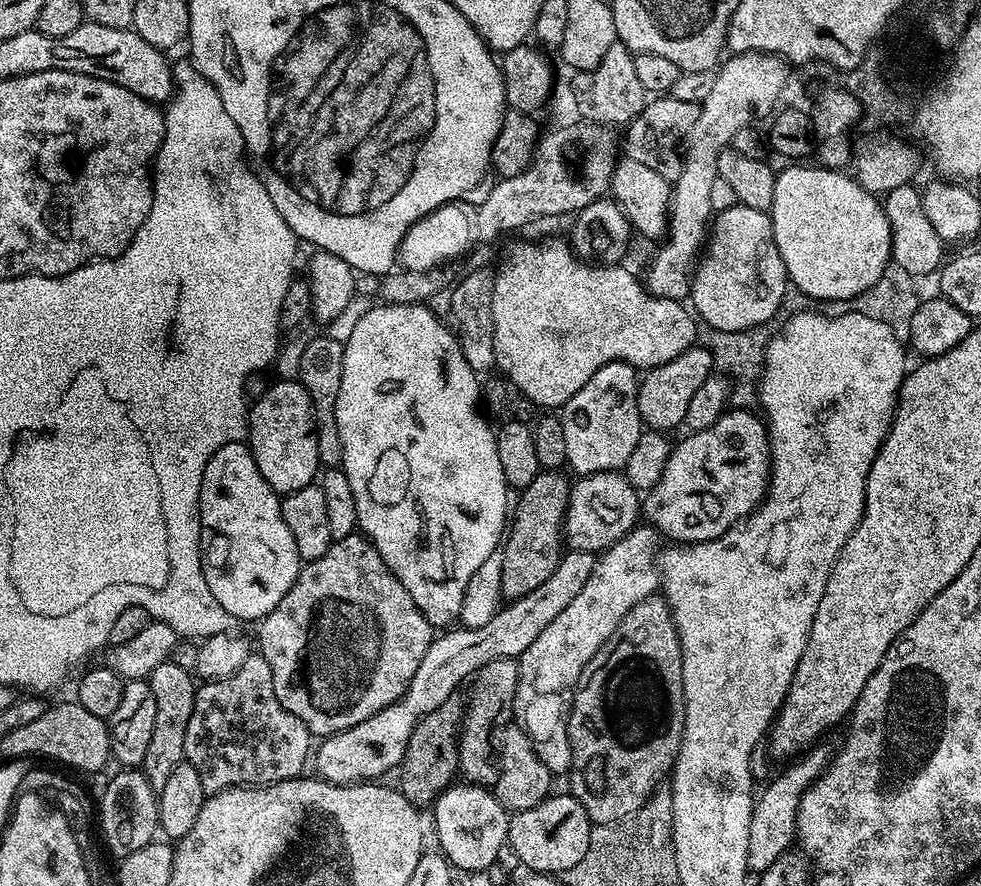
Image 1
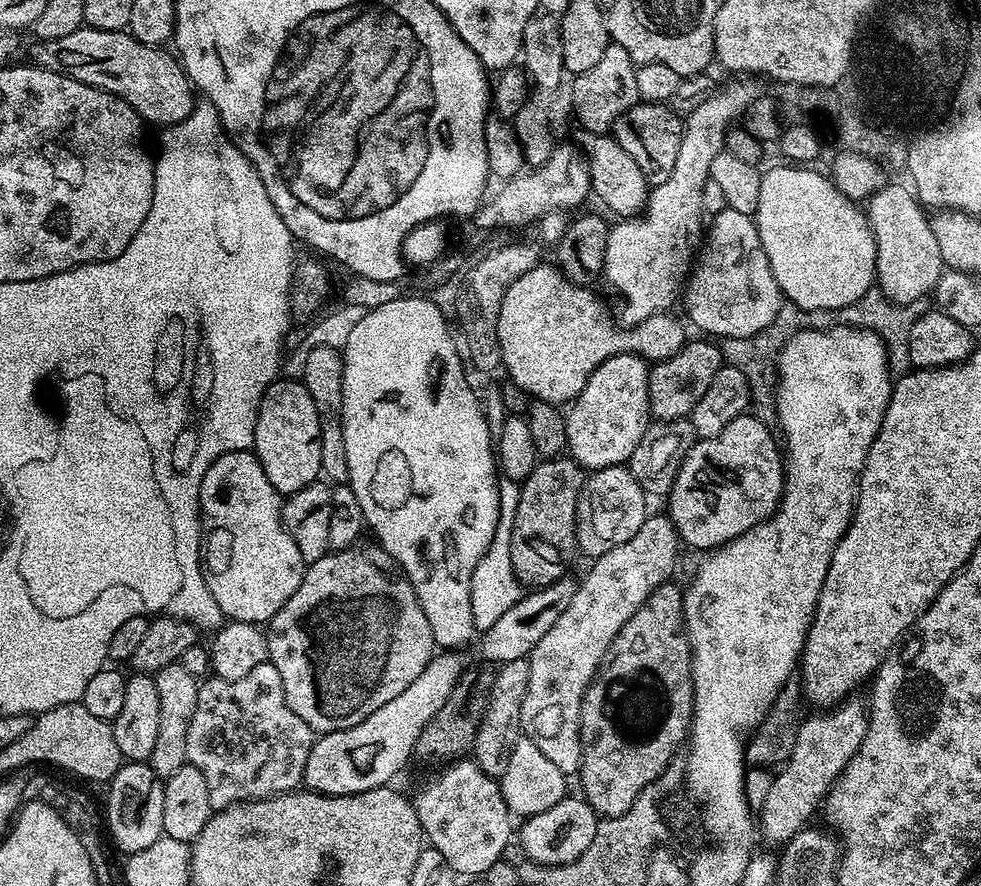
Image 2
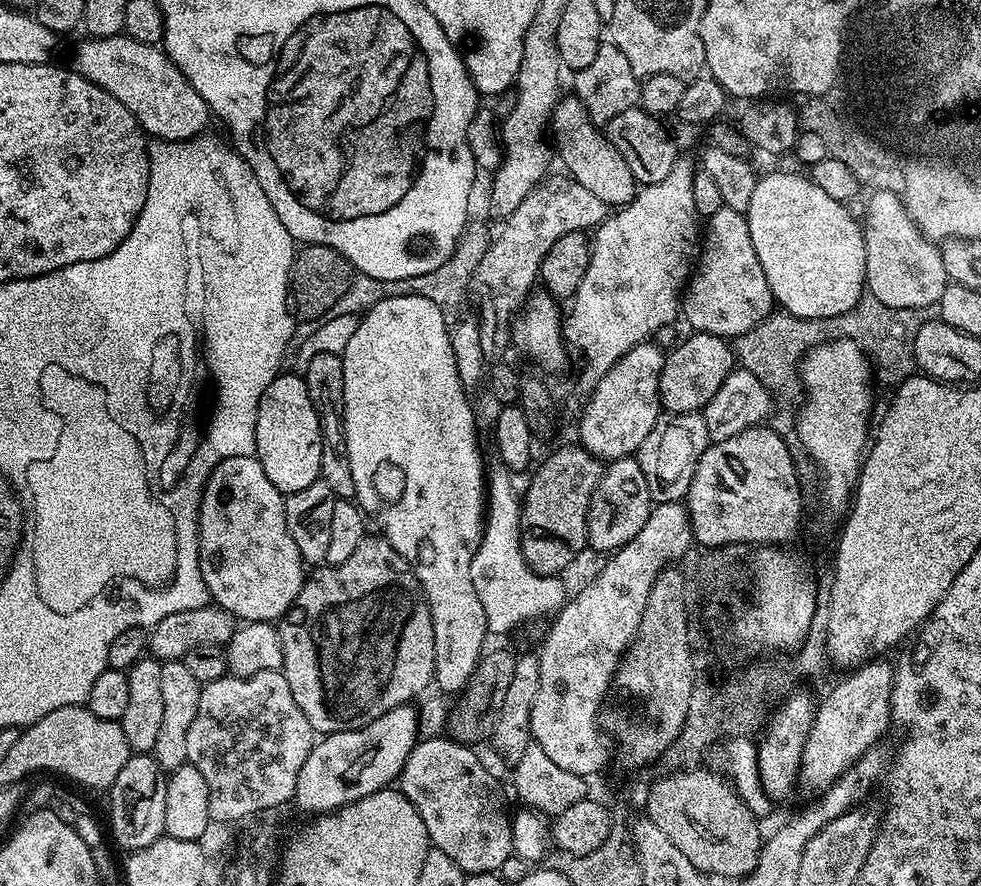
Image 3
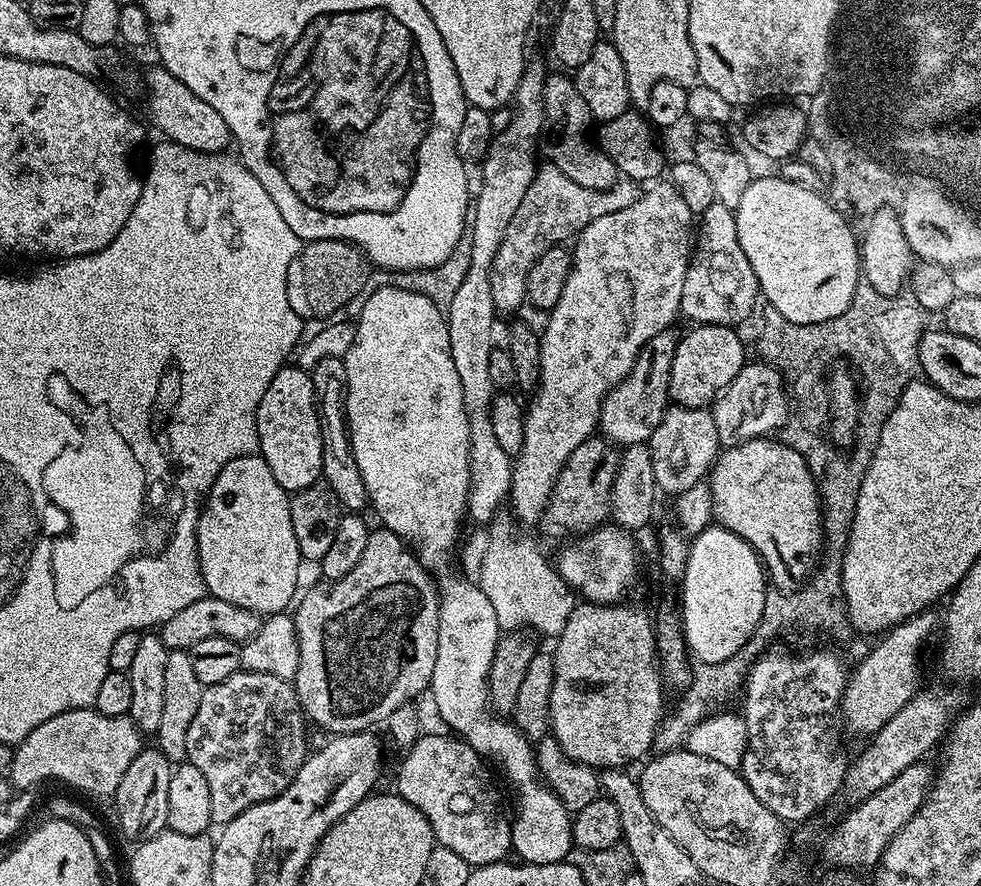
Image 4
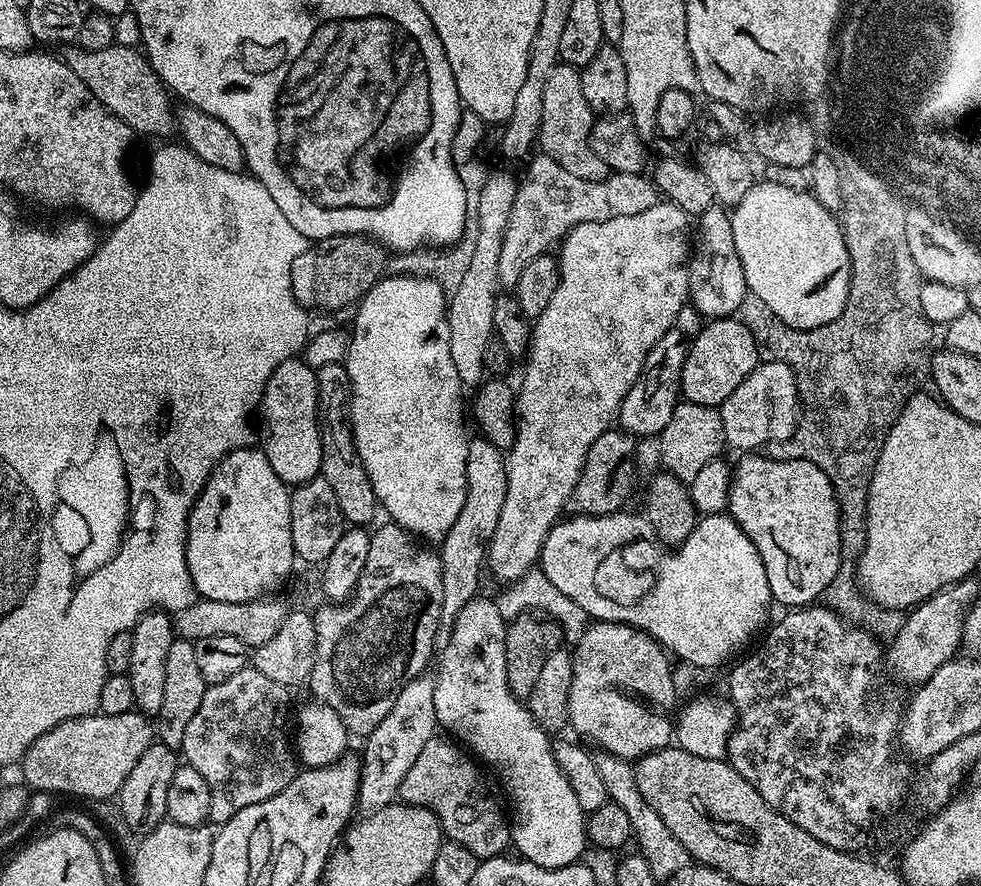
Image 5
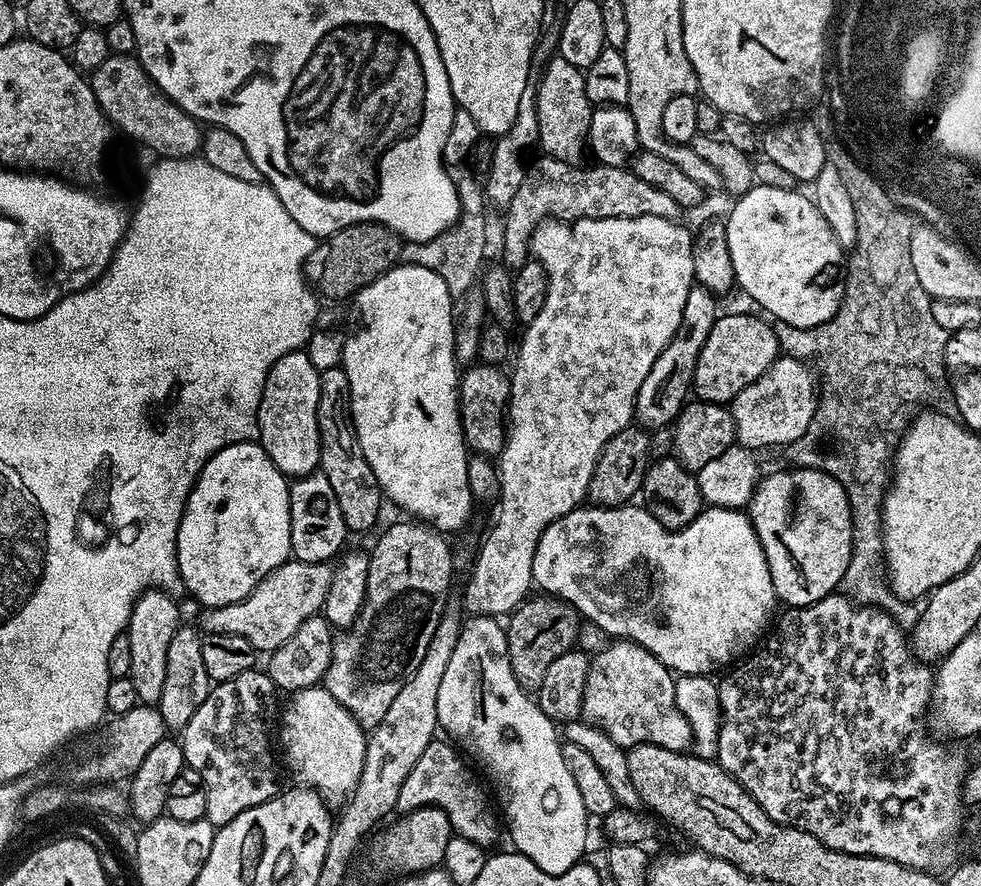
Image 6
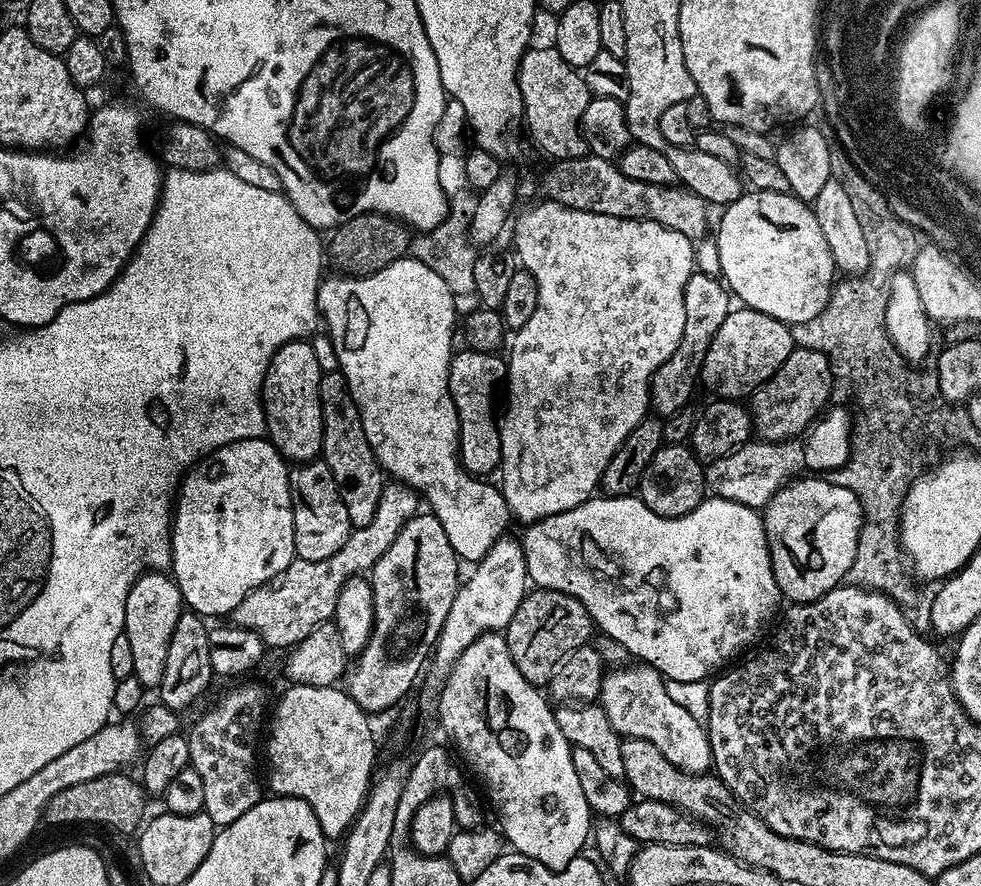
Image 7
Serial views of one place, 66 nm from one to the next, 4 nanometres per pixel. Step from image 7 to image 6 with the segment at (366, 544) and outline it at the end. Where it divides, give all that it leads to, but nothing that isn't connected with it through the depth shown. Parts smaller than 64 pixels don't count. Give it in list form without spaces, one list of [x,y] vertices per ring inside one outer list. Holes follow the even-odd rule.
[[[289,558],[285,564],[278,566],[246,598],[238,602],[230,602],[230,606],[205,608],[199,614],[198,628],[204,634],[238,634],[238,638],[246,638],[257,653],[270,654],[288,642],[311,616],[317,615],[326,602],[326,594],[330,590],[330,578],[333,565],[325,562],[302,562]]]

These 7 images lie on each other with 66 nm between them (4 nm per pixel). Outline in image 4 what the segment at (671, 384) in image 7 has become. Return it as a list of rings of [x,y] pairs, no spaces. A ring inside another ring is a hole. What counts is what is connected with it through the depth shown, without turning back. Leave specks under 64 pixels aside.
[[[669,330],[654,334],[650,343],[636,355],[630,374],[618,386],[608,391],[608,397],[600,407],[599,431],[604,439],[611,440],[617,446],[643,444],[658,430],[662,414],[670,407],[668,383],[670,366],[674,366],[674,350],[677,333]]]

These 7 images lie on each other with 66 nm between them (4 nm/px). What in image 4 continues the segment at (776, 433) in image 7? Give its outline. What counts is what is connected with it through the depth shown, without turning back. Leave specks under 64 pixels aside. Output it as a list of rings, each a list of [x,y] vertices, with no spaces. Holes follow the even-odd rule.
[[[763,362],[745,363],[742,370],[712,401],[710,411],[714,427],[718,429],[718,442],[724,448],[733,448],[742,442],[768,438],[772,432],[783,429],[790,415],[790,401],[780,372]]]

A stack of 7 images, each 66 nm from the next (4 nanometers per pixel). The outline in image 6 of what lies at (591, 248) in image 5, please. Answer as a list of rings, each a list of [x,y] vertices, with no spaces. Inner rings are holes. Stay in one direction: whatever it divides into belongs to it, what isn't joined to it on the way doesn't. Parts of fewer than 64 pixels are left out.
[[[653,216],[582,219],[571,221],[571,223],[549,218],[534,230],[530,252],[548,275],[546,302],[542,306],[542,311],[538,313],[538,318],[534,318],[534,322],[530,322],[523,329],[524,337],[520,340],[520,365],[514,370],[511,369],[510,372],[512,385],[506,417],[508,437],[498,457],[500,517],[497,518],[496,525],[489,530],[488,537],[481,542],[480,549],[476,552],[476,561],[472,564],[472,581],[469,582],[464,592],[462,591],[462,608],[465,613],[472,616],[504,618],[515,612],[525,600],[529,599],[533,591],[531,590],[532,571],[536,568],[536,547],[539,546],[540,539],[543,536],[545,539],[554,521],[570,514],[575,508],[585,503],[592,475],[600,460],[600,455],[604,453],[604,447],[610,442],[610,438],[614,438],[622,429],[633,423],[638,390],[642,390],[642,382],[646,382],[646,374],[650,374],[650,366],[654,366],[654,360],[658,358],[658,354],[666,350],[666,346],[676,337],[676,331],[682,326],[682,310],[686,310],[686,294],[690,294],[696,278],[692,257],[693,239],[693,233],[687,232],[680,222]]]

